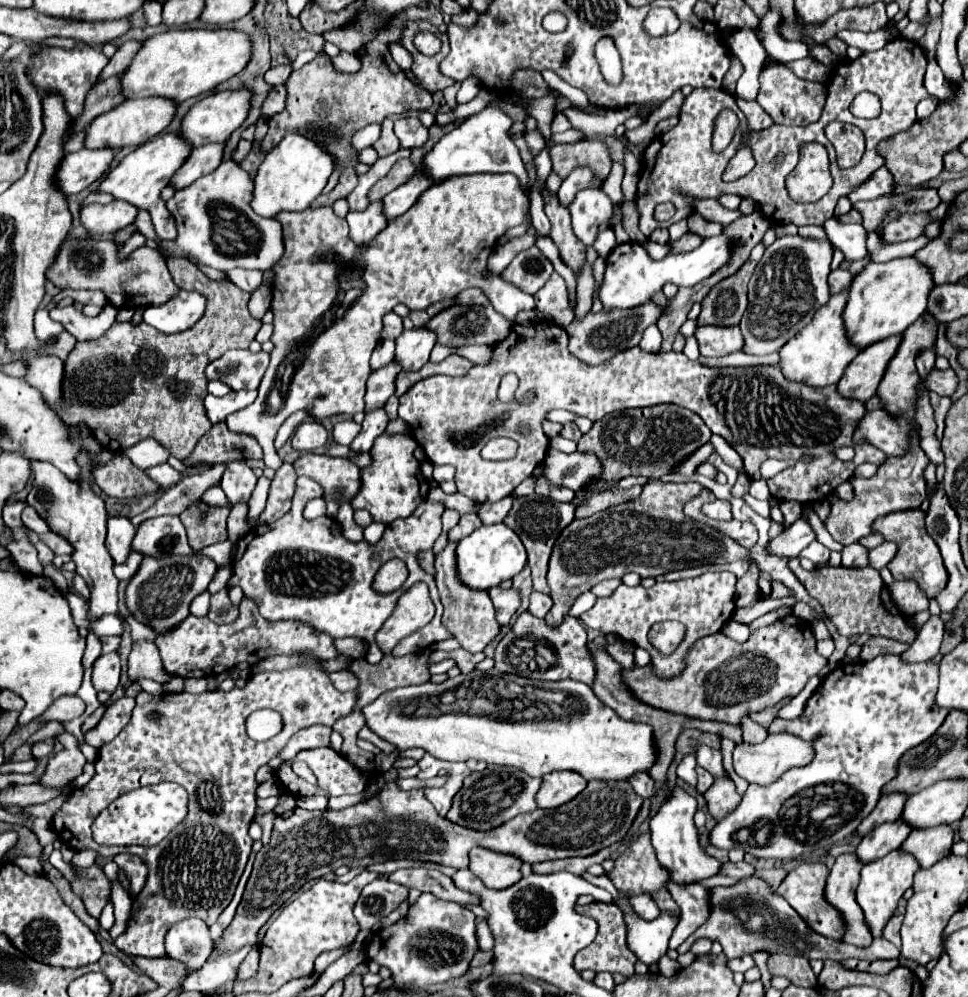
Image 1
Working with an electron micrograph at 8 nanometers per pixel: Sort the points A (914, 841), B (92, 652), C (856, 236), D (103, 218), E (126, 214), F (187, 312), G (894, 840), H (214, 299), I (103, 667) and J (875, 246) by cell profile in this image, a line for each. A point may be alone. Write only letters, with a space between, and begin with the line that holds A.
A
B
C
D E
F
G
H
I
J

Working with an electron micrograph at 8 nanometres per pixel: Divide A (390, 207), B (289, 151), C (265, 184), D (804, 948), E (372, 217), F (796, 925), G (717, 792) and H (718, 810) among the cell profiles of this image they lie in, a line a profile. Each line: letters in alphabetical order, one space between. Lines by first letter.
A
B C
D F
E
G H

